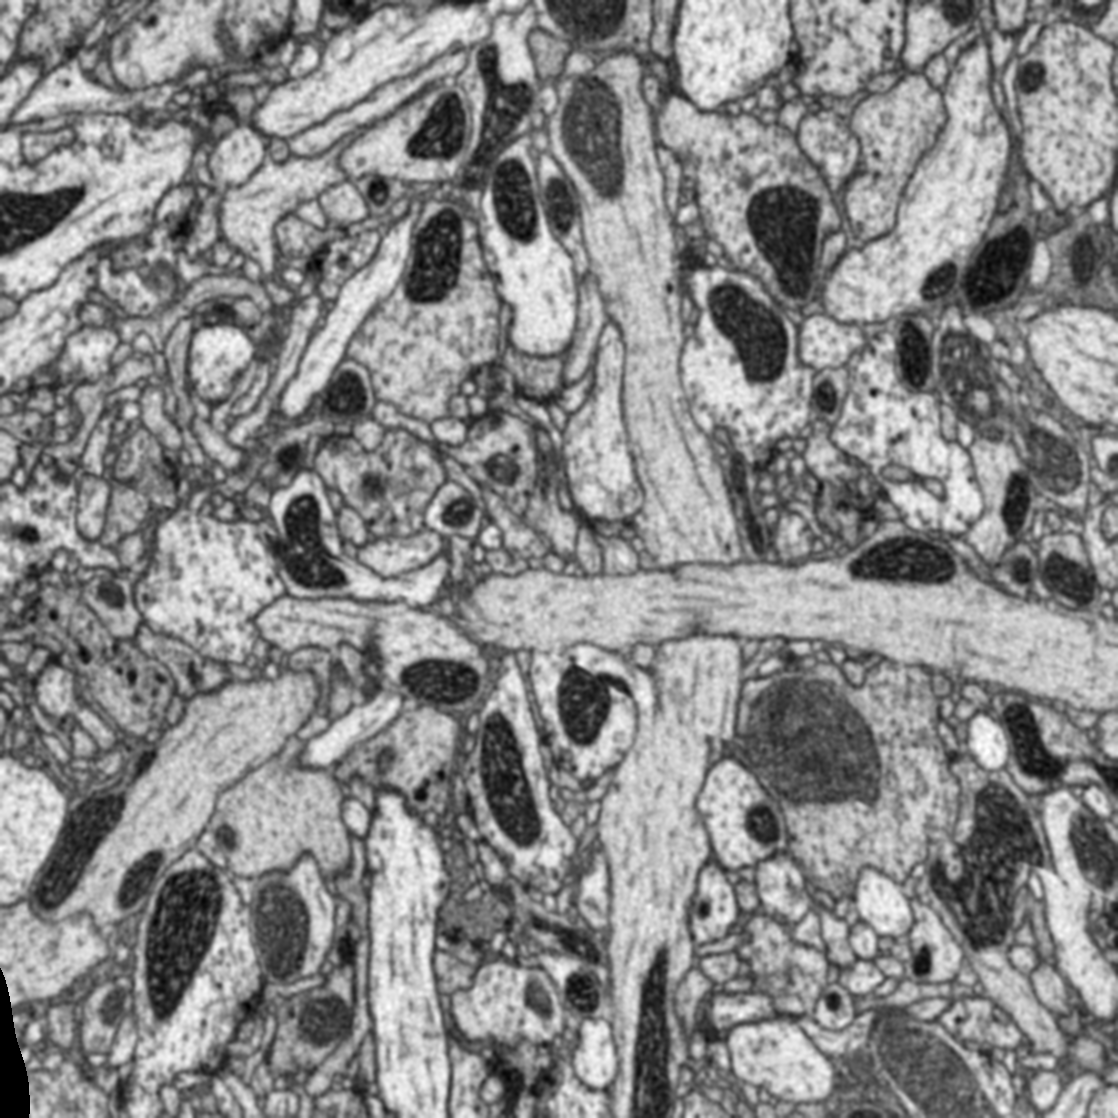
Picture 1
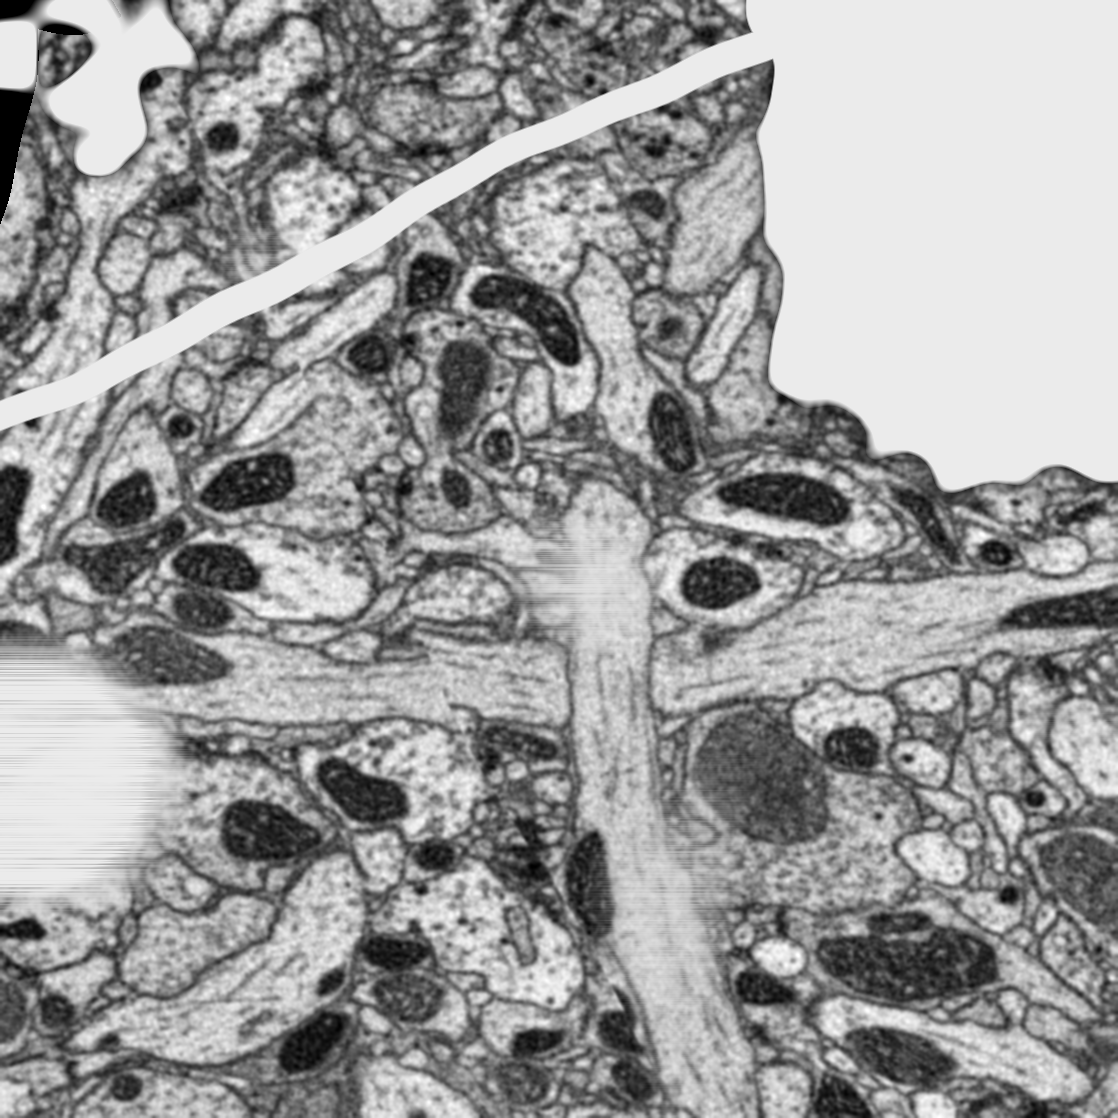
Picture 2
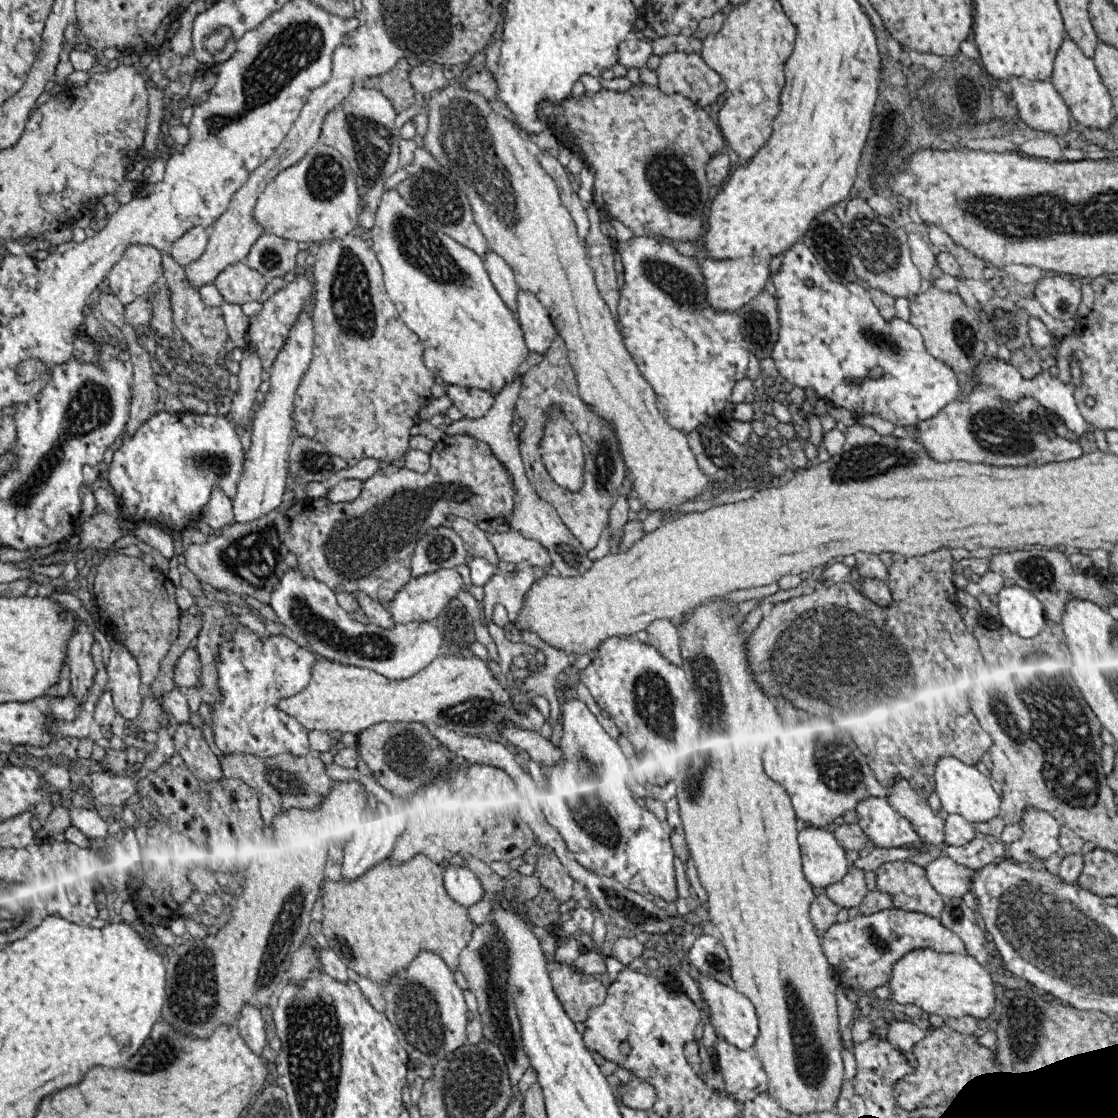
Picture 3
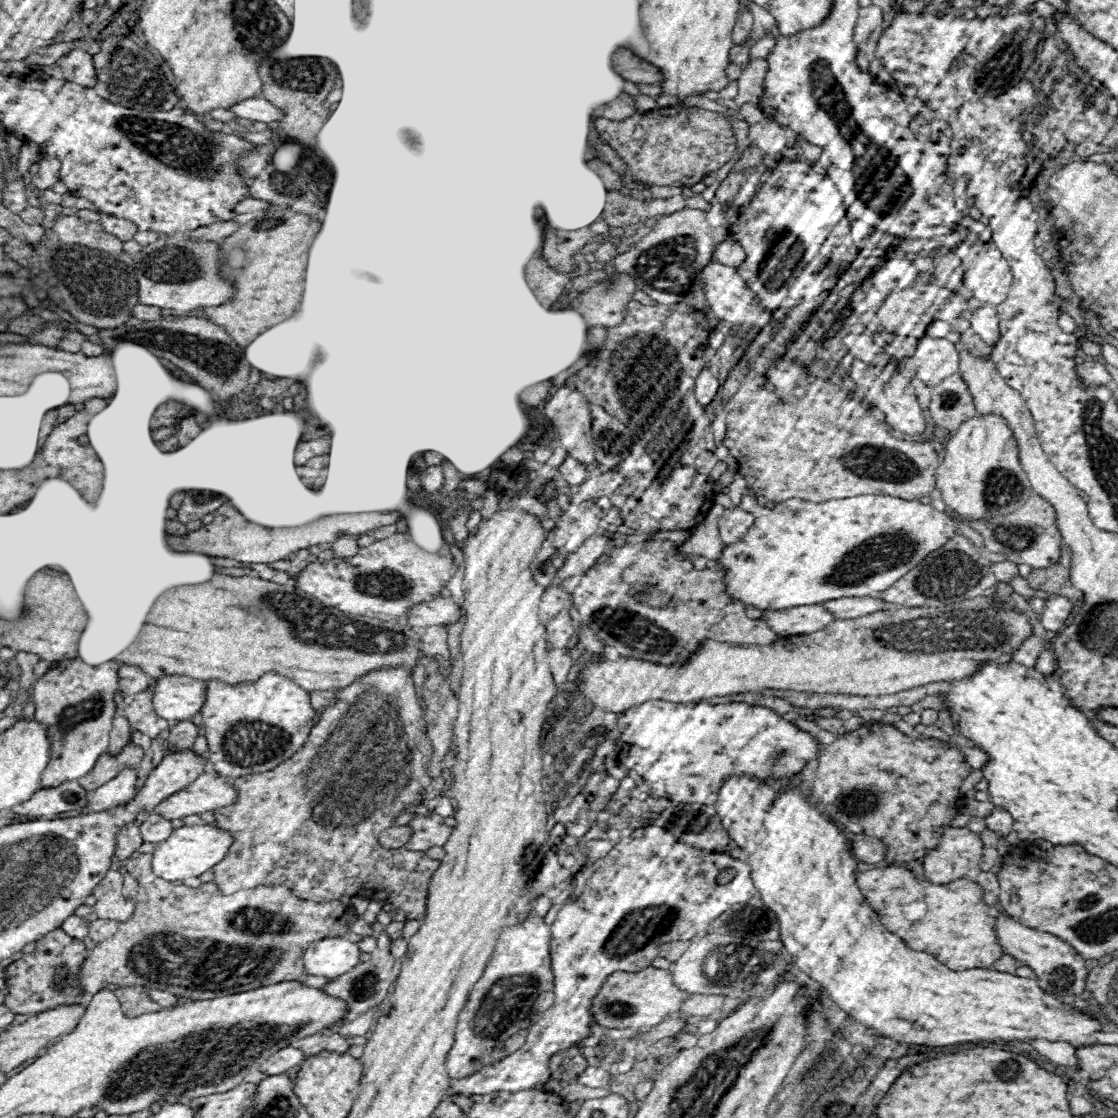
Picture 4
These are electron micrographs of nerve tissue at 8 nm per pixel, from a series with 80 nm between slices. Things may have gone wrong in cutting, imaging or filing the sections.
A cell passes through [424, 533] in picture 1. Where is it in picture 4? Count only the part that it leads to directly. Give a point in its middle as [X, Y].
[570, 413]

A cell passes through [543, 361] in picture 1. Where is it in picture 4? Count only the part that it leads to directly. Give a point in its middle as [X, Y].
[731, 527]

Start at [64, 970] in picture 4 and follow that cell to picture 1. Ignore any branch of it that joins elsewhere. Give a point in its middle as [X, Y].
[977, 1019]

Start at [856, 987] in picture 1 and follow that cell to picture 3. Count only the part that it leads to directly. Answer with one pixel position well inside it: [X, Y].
[951, 880]

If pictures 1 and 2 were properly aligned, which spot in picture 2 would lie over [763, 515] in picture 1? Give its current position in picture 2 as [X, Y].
[529, 757]

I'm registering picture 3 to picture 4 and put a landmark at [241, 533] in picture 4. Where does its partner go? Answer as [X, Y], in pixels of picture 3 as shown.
[648, 863]

